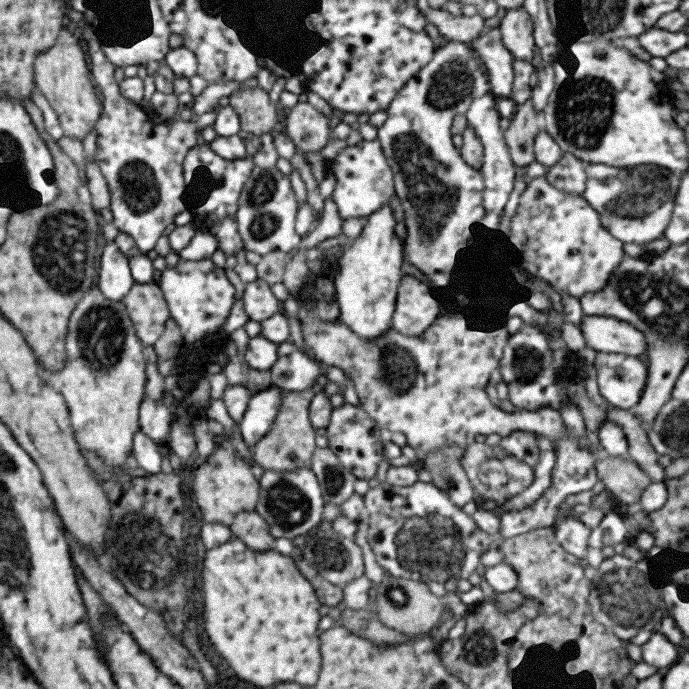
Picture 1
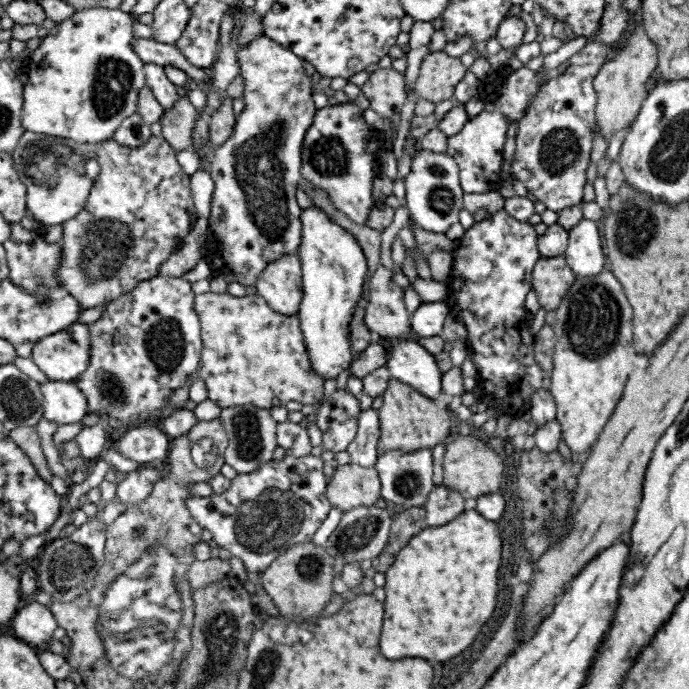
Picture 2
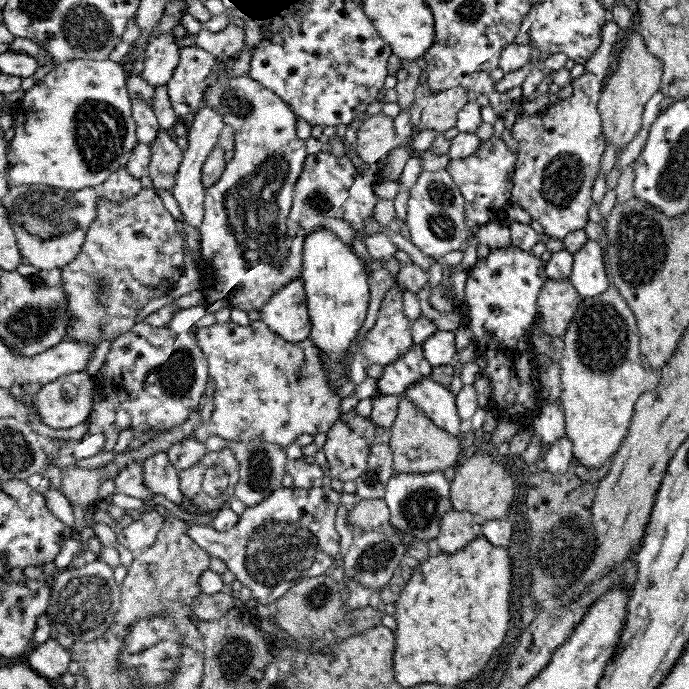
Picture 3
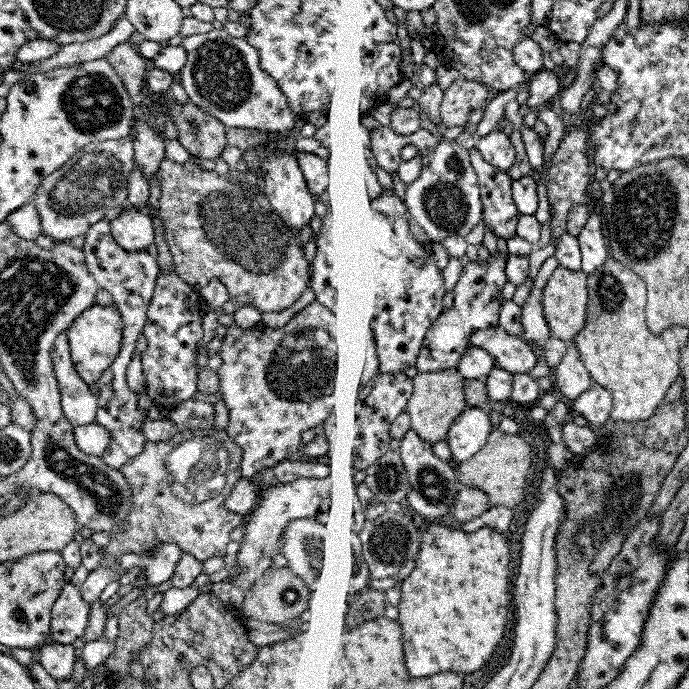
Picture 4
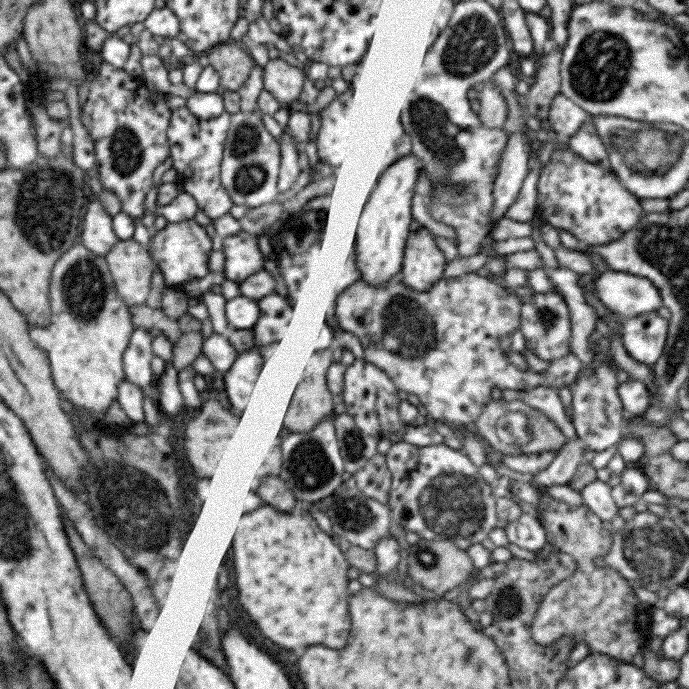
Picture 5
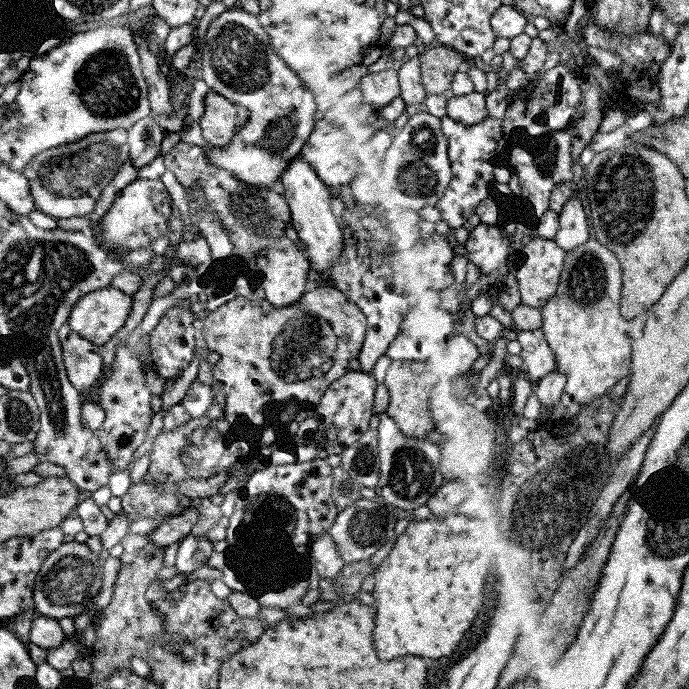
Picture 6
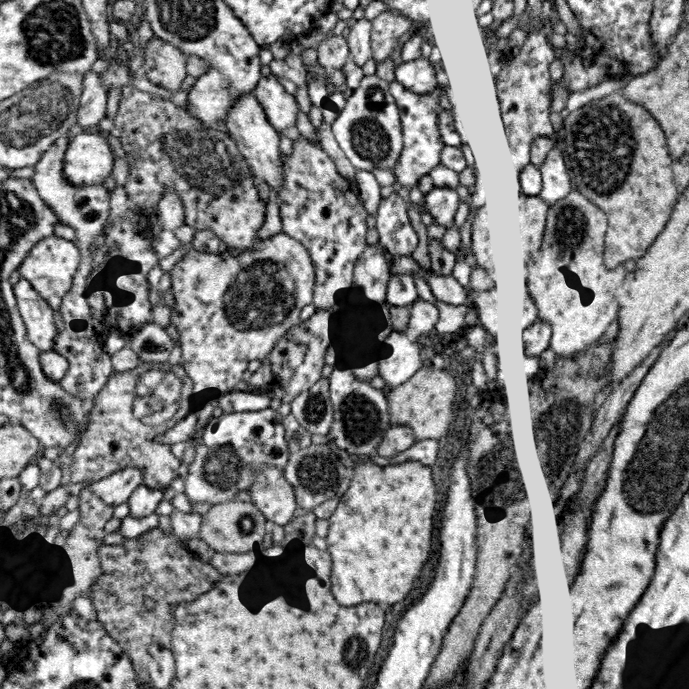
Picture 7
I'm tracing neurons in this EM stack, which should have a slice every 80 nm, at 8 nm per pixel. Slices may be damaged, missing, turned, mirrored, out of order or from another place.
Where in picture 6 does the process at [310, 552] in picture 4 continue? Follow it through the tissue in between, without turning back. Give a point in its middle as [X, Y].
[324, 554]

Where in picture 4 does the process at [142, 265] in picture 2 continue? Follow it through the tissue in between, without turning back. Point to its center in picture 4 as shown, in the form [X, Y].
[133, 228]

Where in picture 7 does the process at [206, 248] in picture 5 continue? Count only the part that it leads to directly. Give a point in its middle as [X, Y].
[441, 204]

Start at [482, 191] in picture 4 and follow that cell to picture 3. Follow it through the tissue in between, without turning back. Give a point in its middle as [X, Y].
[484, 179]

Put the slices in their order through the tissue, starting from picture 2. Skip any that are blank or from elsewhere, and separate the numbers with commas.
2, 3, 1, 5, 6, 7, 4

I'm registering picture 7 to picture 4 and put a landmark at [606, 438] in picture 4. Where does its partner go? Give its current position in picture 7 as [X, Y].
[545, 365]

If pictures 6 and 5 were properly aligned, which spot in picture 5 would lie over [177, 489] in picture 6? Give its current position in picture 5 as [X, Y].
[542, 467]

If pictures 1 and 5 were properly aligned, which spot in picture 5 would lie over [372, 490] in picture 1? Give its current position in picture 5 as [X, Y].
[392, 452]

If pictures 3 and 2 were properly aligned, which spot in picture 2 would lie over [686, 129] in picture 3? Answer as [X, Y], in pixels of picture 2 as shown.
[681, 106]

